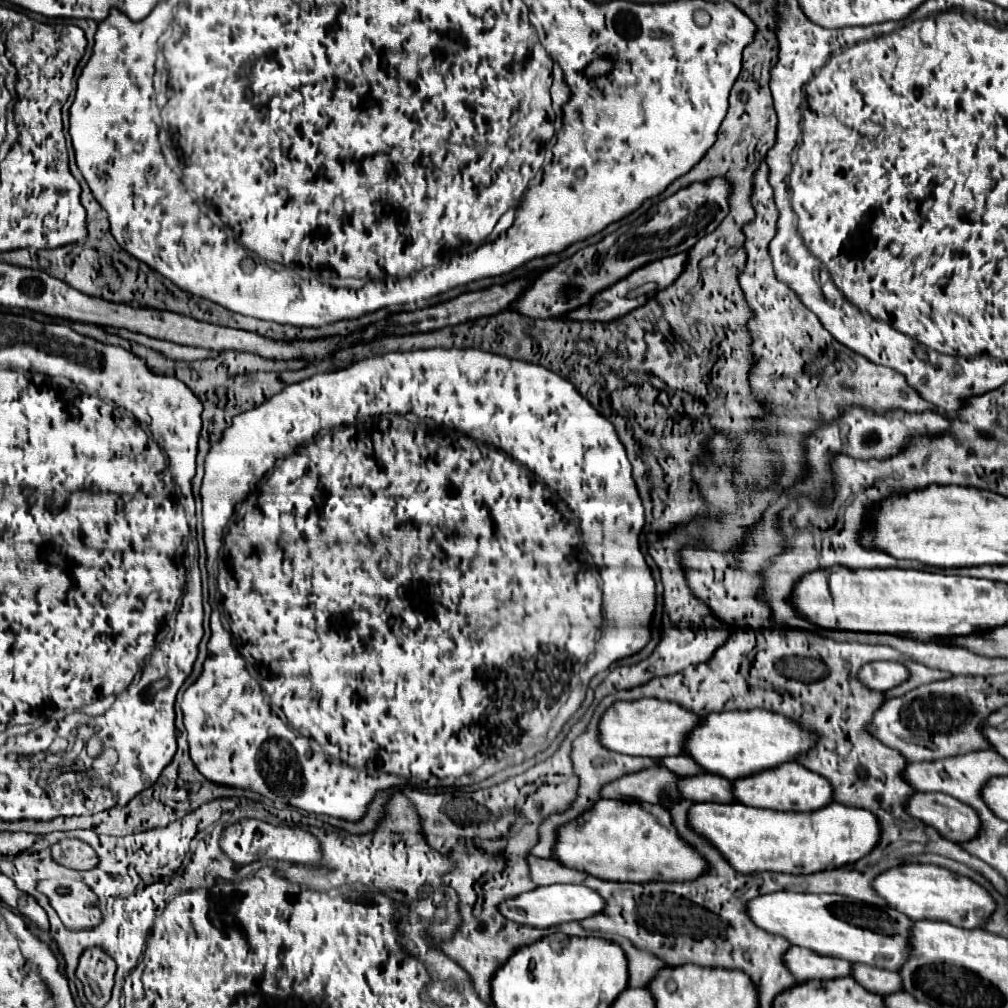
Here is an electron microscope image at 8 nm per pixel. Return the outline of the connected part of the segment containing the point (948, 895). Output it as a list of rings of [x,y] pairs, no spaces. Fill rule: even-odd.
[[[902,864],[902,866],[894,866],[888,868],[886,872],[878,874],[872,880],[872,890],[886,900],[888,906],[892,906],[894,910],[906,914],[910,920],[942,920],[942,922],[950,922],[952,926],[958,928],[980,928],[984,924],[984,920],[994,912],[994,900],[990,898],[990,894],[978,886],[976,882],[958,876],[946,868],[940,866],[932,866],[932,864]]]

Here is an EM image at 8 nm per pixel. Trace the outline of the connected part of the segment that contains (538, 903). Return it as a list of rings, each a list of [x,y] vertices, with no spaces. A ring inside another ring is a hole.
[[[550,884],[550,886],[538,886],[530,892],[524,892],[516,898],[508,898],[498,904],[498,910],[504,918],[522,924],[522,926],[532,926],[532,928],[550,928],[556,924],[572,922],[572,920],[582,920],[588,918],[604,908],[602,898],[586,888],[586,886],[574,886],[574,884]]]

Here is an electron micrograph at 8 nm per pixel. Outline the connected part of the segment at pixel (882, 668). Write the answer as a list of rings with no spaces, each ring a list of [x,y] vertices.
[[[868,662],[858,670],[858,680],[872,690],[888,690],[908,678],[908,670],[898,662]]]

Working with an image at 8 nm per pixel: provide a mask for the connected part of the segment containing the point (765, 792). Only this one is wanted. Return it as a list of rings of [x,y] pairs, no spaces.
[[[786,762],[772,770],[762,770],[732,782],[732,794],[736,802],[756,808],[772,808],[772,810],[792,810],[792,812],[810,812],[818,810],[832,802],[832,790],[826,778],[806,770],[798,762]]]

